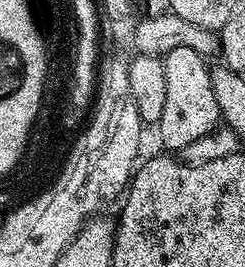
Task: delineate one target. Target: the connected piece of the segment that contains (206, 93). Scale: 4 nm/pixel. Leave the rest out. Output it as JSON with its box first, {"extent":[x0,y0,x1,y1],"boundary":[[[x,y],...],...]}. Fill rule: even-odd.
{"extent":[159,46,221,150],"boundary":[[[175,46],[175,50],[163,57],[163,74],[167,78],[167,98],[163,105],[163,118],[159,125],[161,140],[169,150],[179,150],[195,138],[203,138],[219,127],[221,111],[215,102],[215,90],[211,90],[210,65],[202,53],[187,46]]]}

